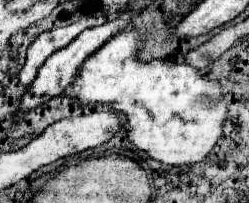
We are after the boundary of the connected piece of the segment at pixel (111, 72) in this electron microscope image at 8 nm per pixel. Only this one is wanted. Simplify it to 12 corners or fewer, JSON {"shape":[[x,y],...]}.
{"shape":[[143,30],[79,68],[77,104],[121,114],[129,142],[169,166],[221,136],[221,86],[172,60],[139,62]]}

